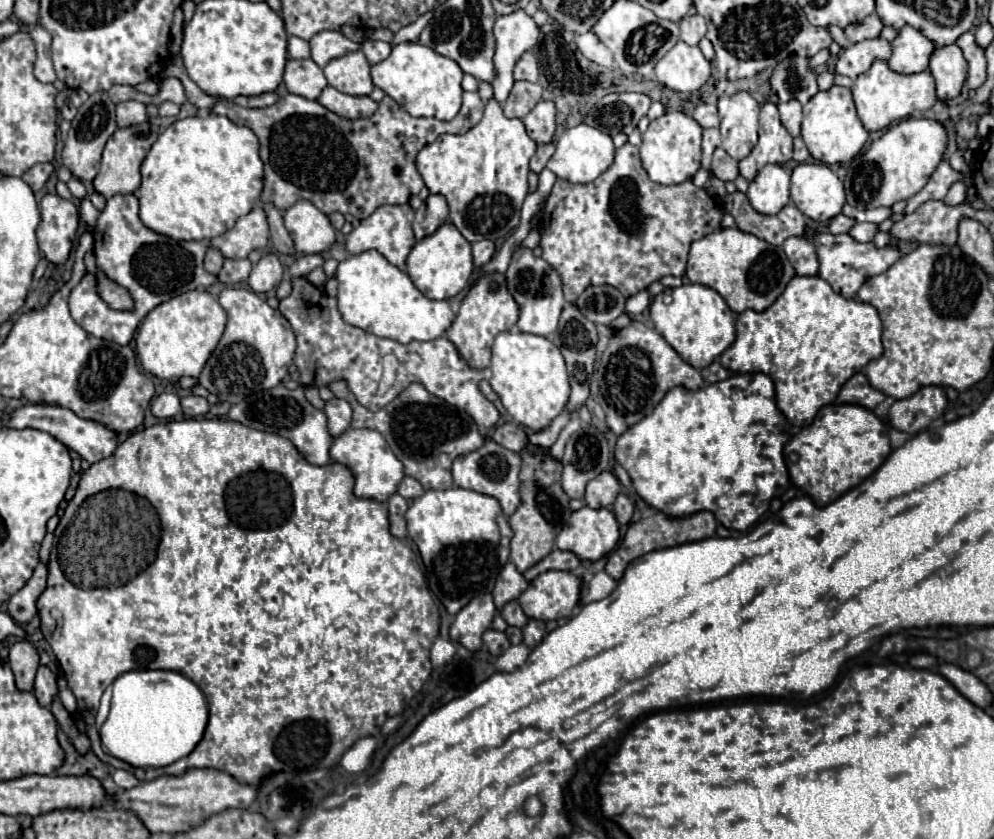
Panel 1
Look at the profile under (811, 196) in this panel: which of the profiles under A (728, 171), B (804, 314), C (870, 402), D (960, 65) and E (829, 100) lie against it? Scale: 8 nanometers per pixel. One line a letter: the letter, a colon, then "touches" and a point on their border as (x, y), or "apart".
A: apart
B: apart
C: apart
D: apart
E: touches (823, 163)

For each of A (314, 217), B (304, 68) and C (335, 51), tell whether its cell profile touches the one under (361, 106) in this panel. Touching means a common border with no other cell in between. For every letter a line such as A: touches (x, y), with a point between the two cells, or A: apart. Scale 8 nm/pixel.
A: apart
B: touches (321, 92)
C: apart

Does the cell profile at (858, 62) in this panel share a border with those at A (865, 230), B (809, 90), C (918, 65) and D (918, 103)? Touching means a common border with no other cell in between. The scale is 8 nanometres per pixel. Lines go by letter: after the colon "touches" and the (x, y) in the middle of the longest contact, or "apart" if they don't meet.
A: apart
B: apart
C: touches (890, 52)
D: touches (869, 67)

